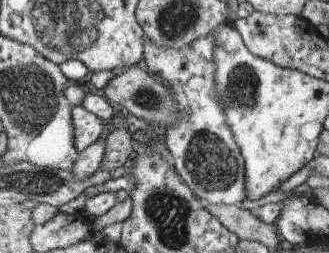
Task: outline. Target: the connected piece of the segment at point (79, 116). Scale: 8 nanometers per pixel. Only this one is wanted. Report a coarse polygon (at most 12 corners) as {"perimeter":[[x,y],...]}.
{"perimeter":[[82,105],[71,115],[78,152],[102,139],[108,128]]}

